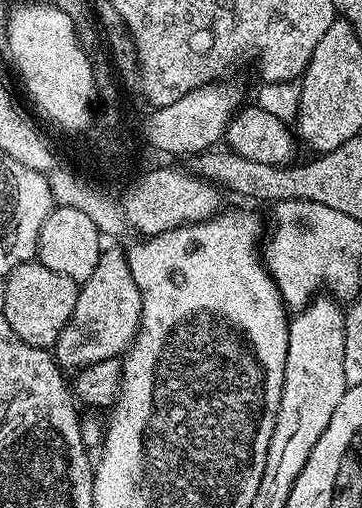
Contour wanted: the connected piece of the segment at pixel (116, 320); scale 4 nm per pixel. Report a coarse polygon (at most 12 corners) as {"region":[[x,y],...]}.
{"region":[[104,248],[55,340],[60,369],[126,354],[141,299],[122,248]]}

